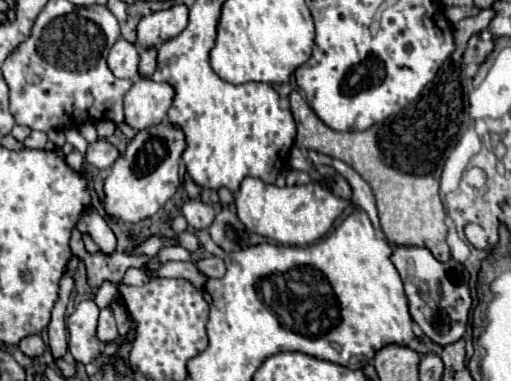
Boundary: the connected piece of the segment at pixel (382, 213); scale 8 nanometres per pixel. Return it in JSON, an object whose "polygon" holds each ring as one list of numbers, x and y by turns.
{"polygon":[[453,54,439,70,437,78,427,86,427,90,405,106,393,118,373,124,363,132,337,132,325,126,305,98,299,92,291,92,291,114,297,122,295,144,305,150,317,150,329,154,349,166,371,186,381,230,387,242,395,246,423,246,439,262,451,258,449,246,445,242,445,210,439,198,439,176,445,158,455,148,457,140,471,124,465,104,465,94,461,88,461,54]]}

